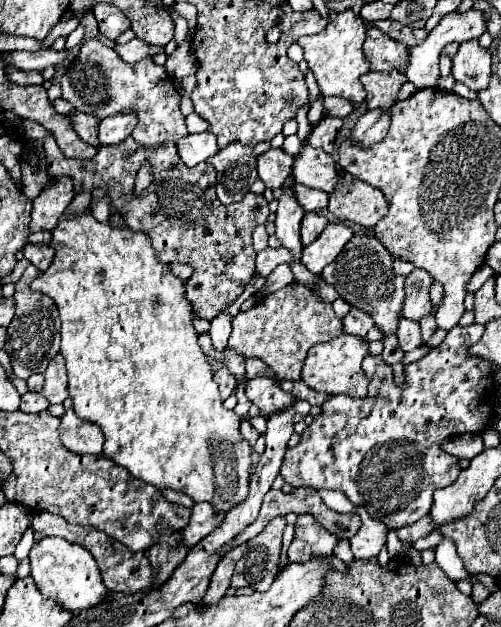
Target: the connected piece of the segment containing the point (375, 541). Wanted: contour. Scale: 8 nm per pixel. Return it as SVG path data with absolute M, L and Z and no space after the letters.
M353 507L353 512L360 515L362 525L360 531L350 539L352 553L356 559L362 559L362 561L374 559L374 557L378 557L382 547L386 547L388 527L376 519L372 519L366 513L365 507Z

